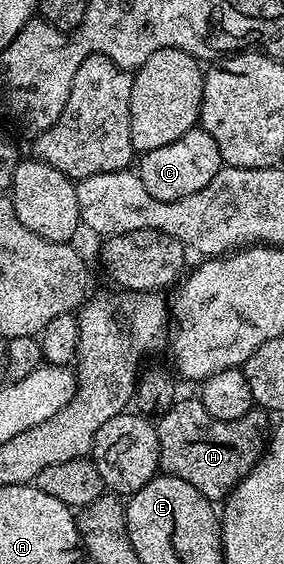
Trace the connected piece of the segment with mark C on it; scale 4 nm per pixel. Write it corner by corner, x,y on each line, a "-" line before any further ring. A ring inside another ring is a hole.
200,129
183,133
183,137
179,137
179,141
171,141
171,145
144,152
140,159
139,174
143,185
147,185
147,193
159,201
179,201
179,197
199,193
199,189
203,189
203,185
207,185
207,181
211,181
223,166
215,137

